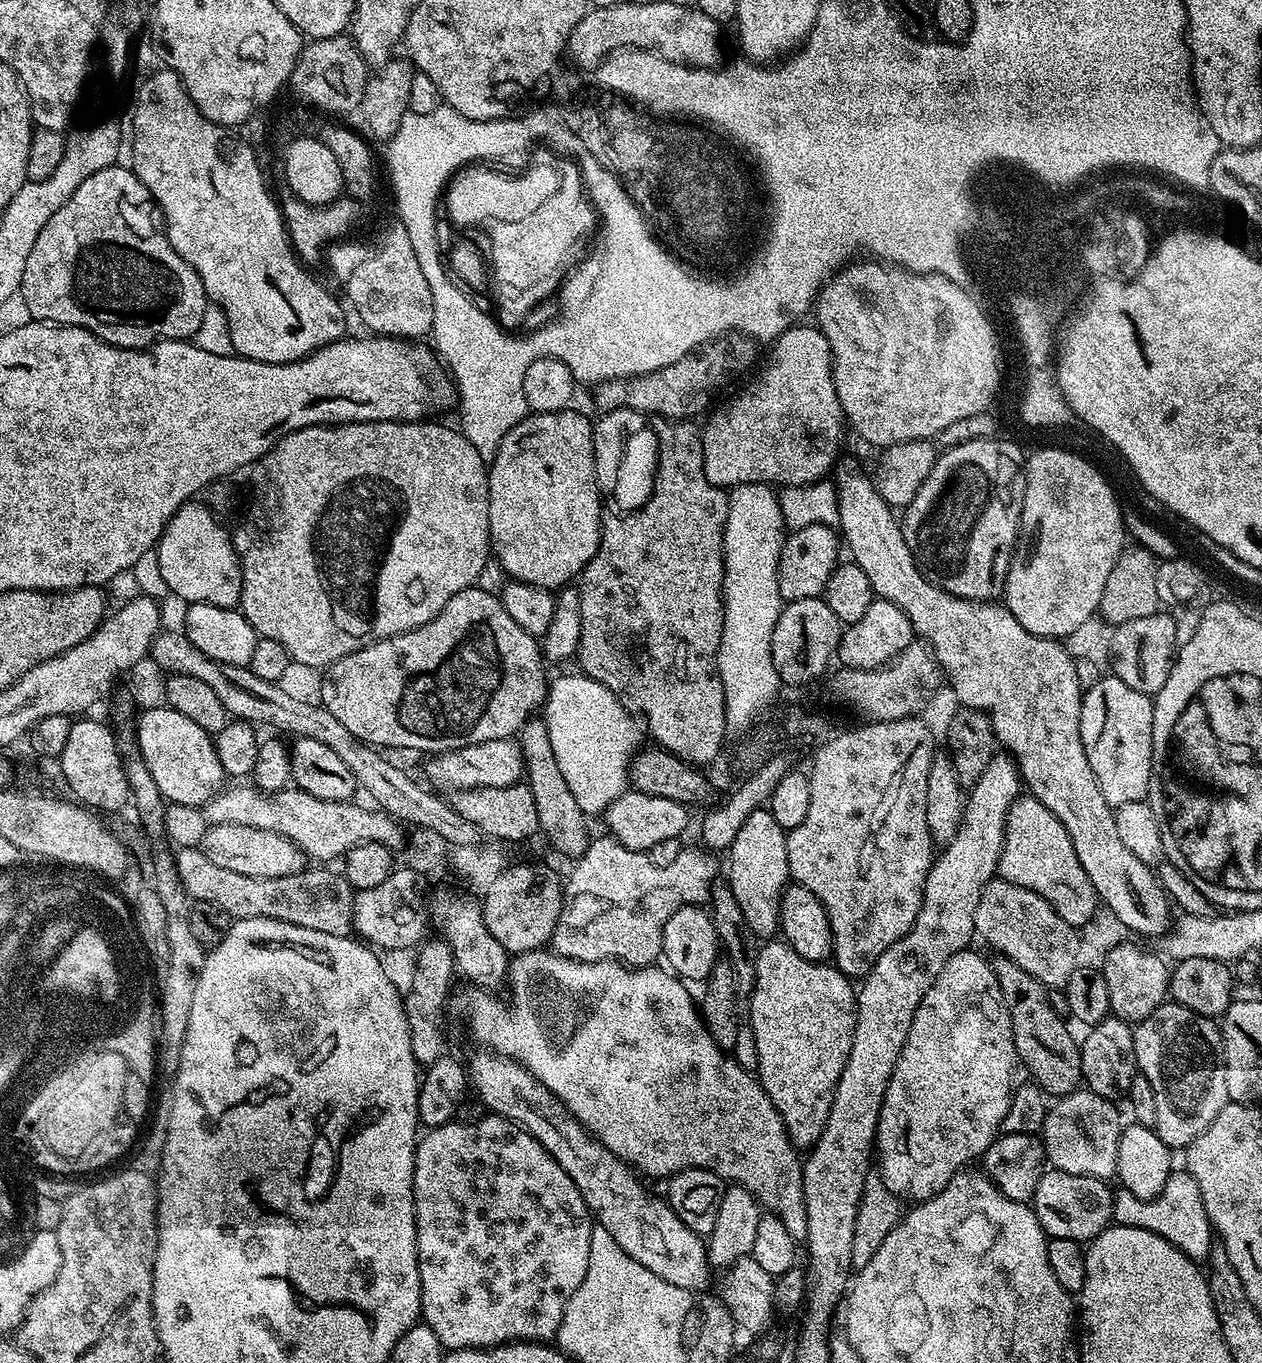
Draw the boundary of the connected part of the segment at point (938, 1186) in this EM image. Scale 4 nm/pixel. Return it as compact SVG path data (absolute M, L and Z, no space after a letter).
M965 950L954 954L950 958L950 962L946 962L942 974L938 974L934 986L930 986L930 990L926 990L926 998L922 998L922 1002L914 1014L914 1022L910 1022L910 1034L906 1038L906 1046L902 1046L902 1054L898 1058L894 1074L890 1074L890 1082L886 1086L886 1094L880 1107L875 1151L879 1155L881 1152L892 1164L882 1165L878 1176L893 1194L905 1201L912 1200L908 1202L928 1200L931 1196L938 1195L948 1185L952 1176L965 1166L971 1165L968 1164L971 1160L979 1161L983 1157L984 1151L996 1141L1000 1132L1000 1123L1002 1118L1006 1118L1006 1110L1012 1101L1014 1091L1012 1075L1015 1074L1016 1068L1018 1069L1018 1057L1014 1046L1014 1034L1010 1026L1010 1014L1006 1002L1002 998L1002 990L998 990L998 978L994 974L991 963L972 951Z

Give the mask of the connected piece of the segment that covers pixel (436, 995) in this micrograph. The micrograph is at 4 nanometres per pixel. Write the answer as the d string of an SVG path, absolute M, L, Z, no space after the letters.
M442 938L425 939L419 945L416 969L412 972L412 985L403 993L404 1013L410 1026L410 1050L417 1065L438 1062L446 1054L444 1048L444 1007L448 1004L448 991L452 988L452 975L457 975L456 959L450 946Z

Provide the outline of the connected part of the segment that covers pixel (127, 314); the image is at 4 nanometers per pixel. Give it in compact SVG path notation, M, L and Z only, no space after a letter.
M113 166L106 170L98 170L98 174L90 174L74 194L70 194L70 202L46 222L38 242L34 242L34 250L30 250L30 259L26 262L26 271L22 274L22 286L18 293L19 299L24 299L28 312L33 321L58 324L69 328L85 328L95 334L99 340L113 344L119 348L151 348L160 340L187 340L191 341L196 335L198 326L202 326L202 318L210 306L208 291L202 286L202 278L193 270L184 259L170 246L168 234L164 231L164 216L156 205L155 198L146 190L146 186L137 178L131 167L120 168Z

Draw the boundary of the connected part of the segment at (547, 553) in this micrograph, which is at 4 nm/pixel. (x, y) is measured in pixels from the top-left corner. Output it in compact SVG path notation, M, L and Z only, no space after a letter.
M572 411L529 414L524 419L519 420L506 434L506 438L502 438L495 456L491 457L488 470L488 539L491 555L501 564L505 573L511 579L553 590L571 585L583 572L584 567L590 562L590 558L594 558L594 554L600 545L600 530L602 527L602 511L600 512L602 493L596 485L596 471L594 470L593 421L587 420L580 412Z

